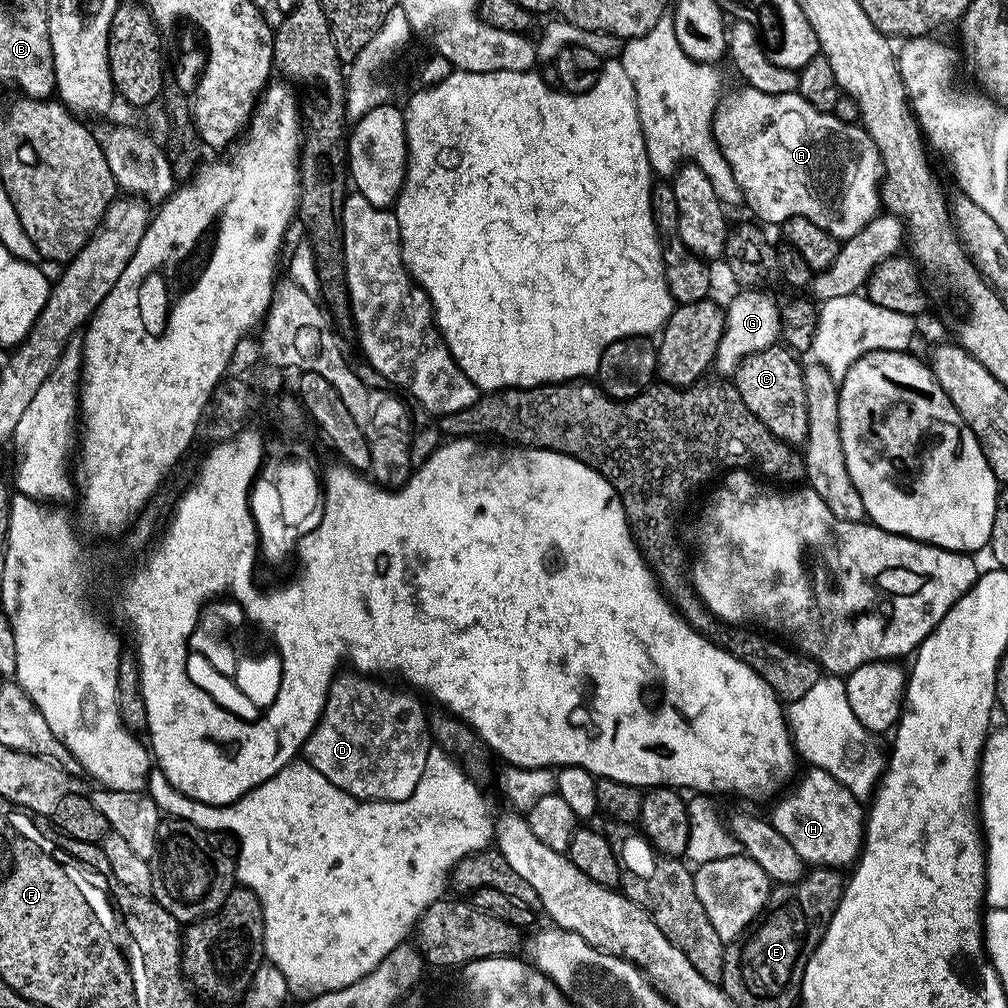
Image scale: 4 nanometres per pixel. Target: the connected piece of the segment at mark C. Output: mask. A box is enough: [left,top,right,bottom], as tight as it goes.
[734,347,808,446]

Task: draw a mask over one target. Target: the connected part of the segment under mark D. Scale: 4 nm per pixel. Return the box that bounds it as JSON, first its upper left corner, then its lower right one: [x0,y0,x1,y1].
[303,674,430,802]

